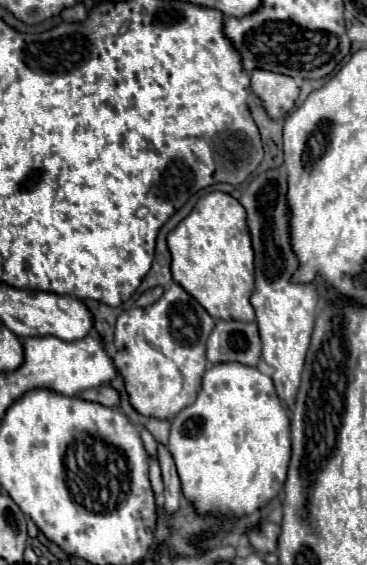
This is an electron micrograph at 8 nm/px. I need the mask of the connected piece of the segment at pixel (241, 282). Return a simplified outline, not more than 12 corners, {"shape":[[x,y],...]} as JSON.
{"shape":[[207,193],[167,235],[213,319],[255,321],[245,209]]}

